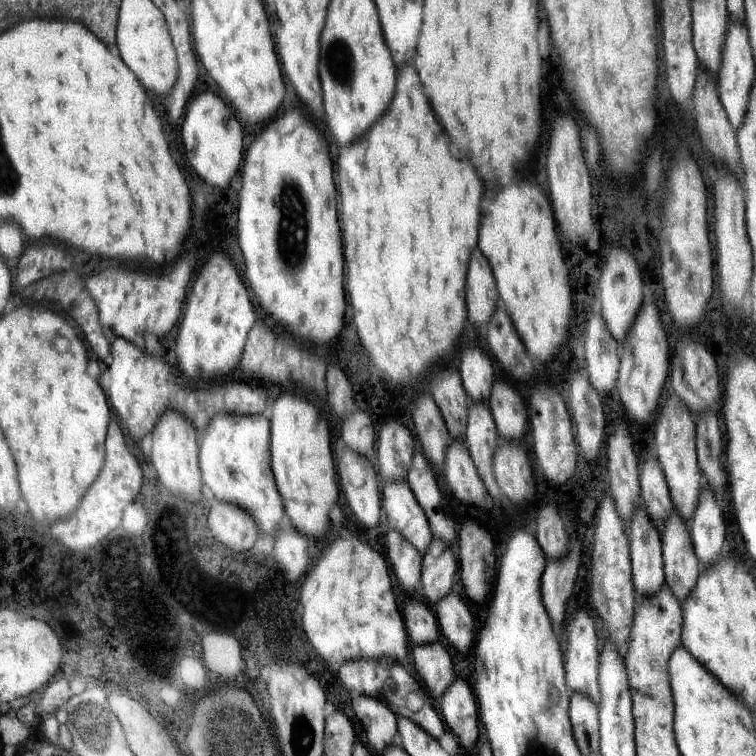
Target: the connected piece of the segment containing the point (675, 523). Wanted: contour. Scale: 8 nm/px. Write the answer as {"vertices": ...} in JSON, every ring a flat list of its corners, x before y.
{"vertices":[[674,510,661,536,665,584,682,603,694,590,702,567,686,521]]}

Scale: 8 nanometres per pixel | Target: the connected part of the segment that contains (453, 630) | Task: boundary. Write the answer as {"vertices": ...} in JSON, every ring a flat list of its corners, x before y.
{"vertices":[[454,580,452,592,434,605,442,632,462,656,470,654,474,646,474,620,472,620,471,606,467,600,464,600,458,580]]}

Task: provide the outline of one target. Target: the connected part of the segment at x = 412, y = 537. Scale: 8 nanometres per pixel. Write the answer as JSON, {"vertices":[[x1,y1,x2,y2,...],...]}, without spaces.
{"vertices":[[406,480,381,485,381,506,386,510,387,528,396,530,423,555,433,541,433,534,410,485]]}

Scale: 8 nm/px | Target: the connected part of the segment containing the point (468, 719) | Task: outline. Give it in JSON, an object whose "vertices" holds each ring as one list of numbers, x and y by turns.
{"vertices":[[455,679,438,702,442,706,440,714,444,716,447,730,452,728,452,732,466,750,476,750,476,740,480,736,478,706,470,688]]}

